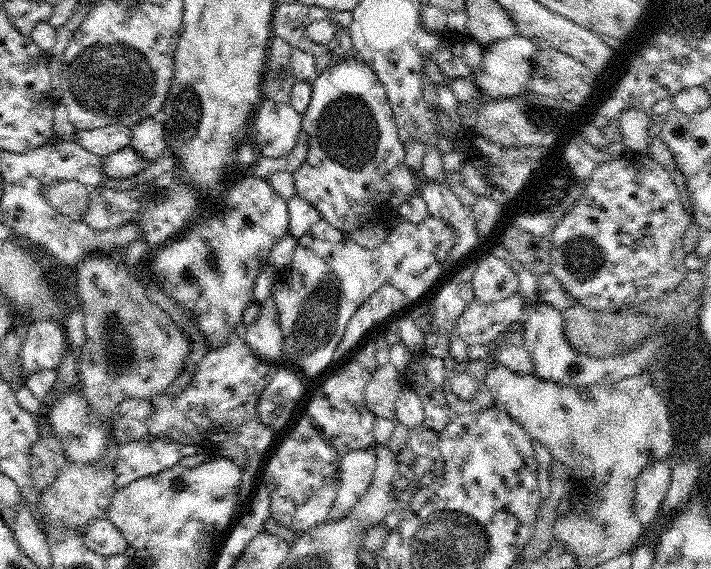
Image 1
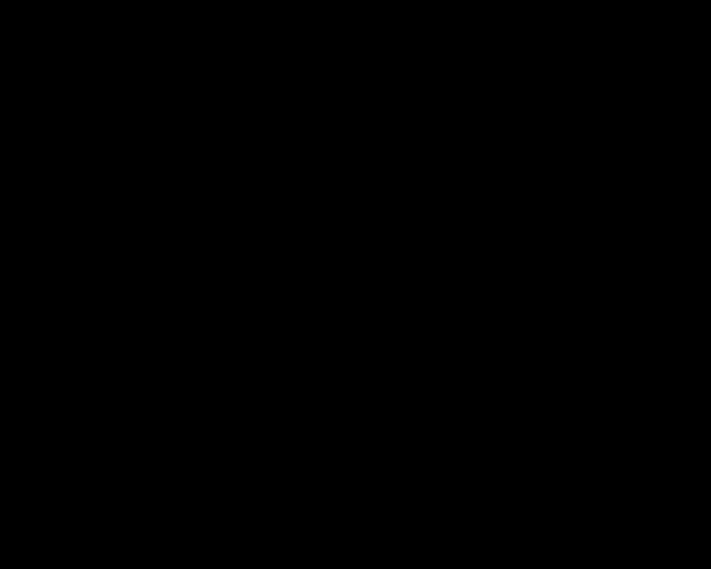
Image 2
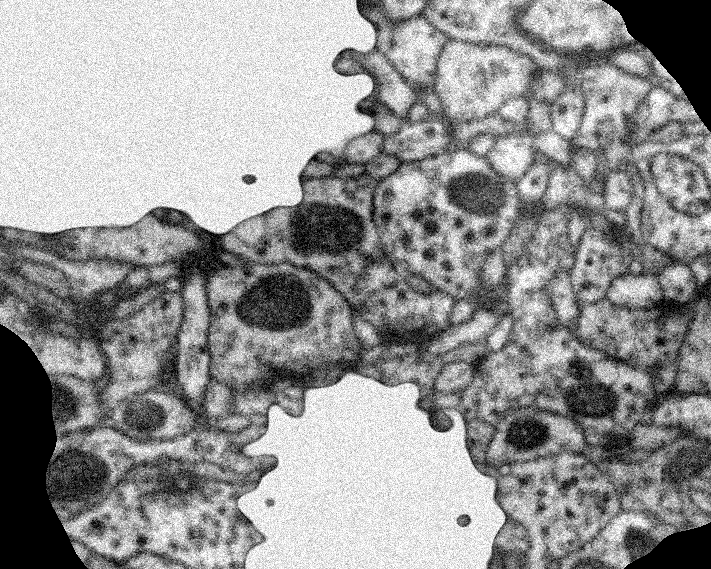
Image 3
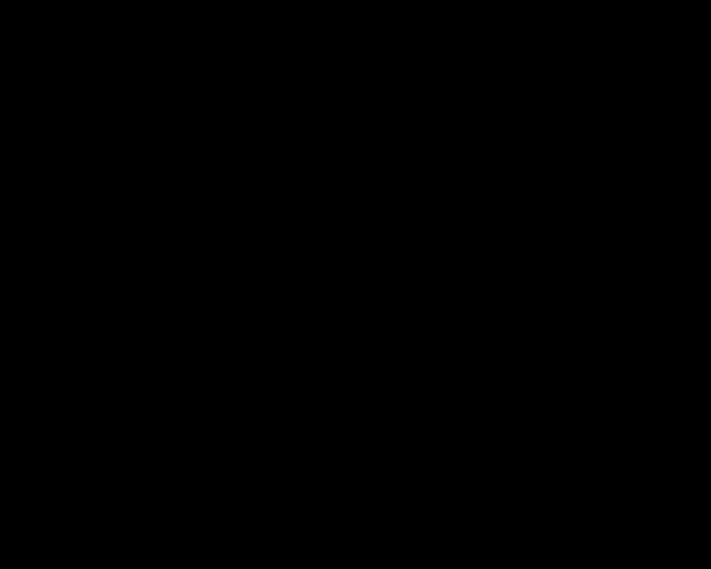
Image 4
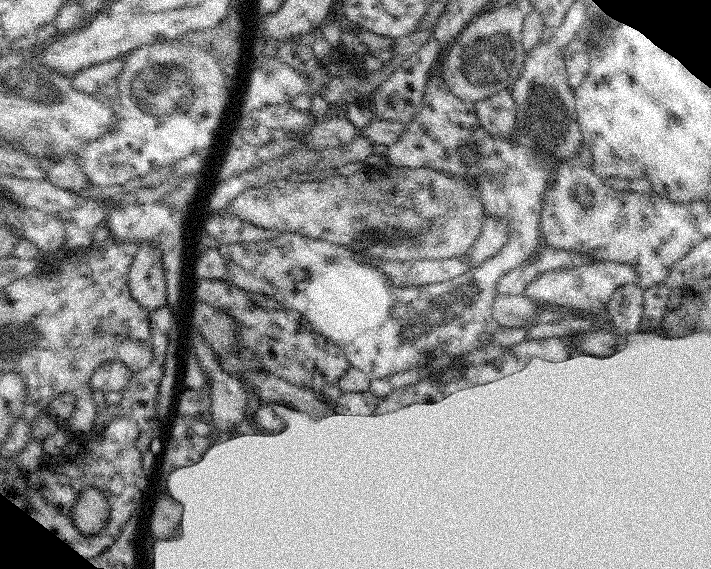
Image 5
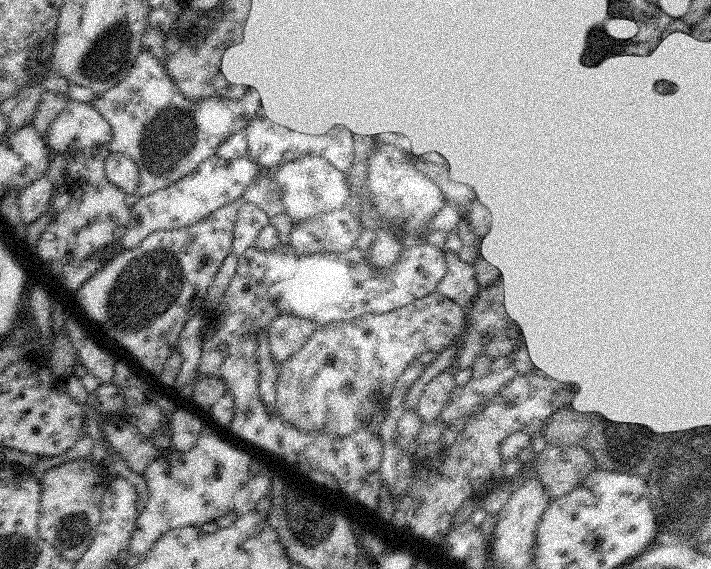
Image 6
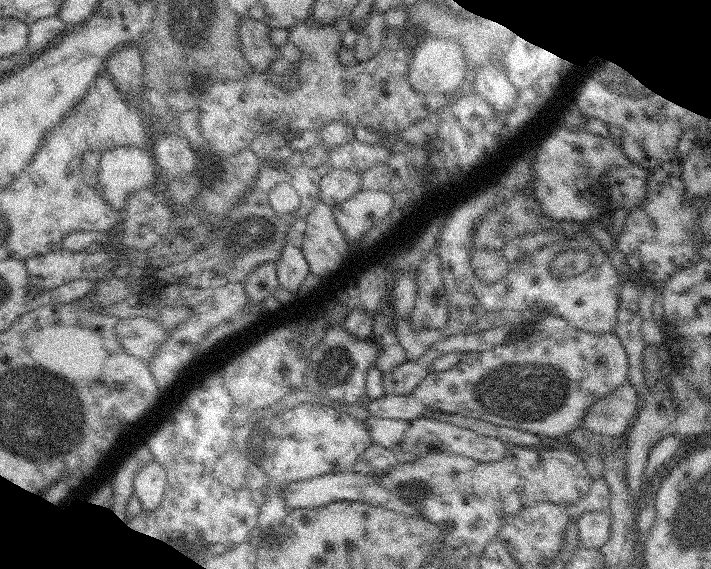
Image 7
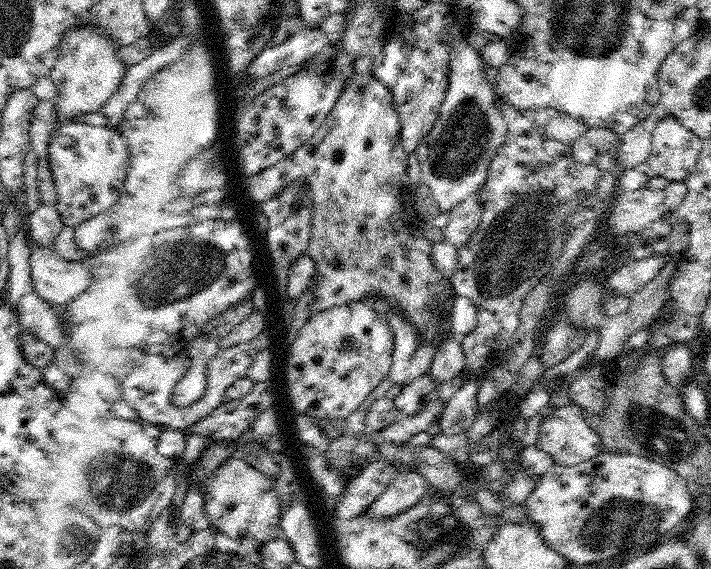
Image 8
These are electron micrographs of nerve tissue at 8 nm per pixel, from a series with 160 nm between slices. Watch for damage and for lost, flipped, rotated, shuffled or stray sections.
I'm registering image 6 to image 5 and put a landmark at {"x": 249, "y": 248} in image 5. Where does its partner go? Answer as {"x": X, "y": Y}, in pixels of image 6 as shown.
{"x": 426, "y": 274}

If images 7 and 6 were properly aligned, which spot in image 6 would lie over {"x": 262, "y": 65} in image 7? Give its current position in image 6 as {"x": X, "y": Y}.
{"x": 551, "y": 447}

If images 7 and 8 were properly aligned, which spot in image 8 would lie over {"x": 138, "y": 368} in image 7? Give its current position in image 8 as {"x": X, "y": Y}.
{"x": 528, "y": 97}

